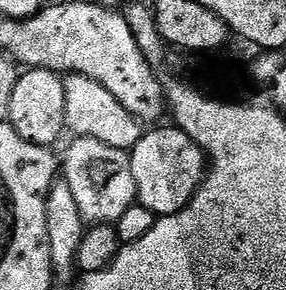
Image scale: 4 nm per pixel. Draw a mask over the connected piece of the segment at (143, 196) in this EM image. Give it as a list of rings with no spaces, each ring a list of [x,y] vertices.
[[[154,126],[151,130],[143,131],[142,137],[134,143],[133,148],[129,149],[130,161],[132,162],[132,178],[136,178],[136,194],[138,195],[137,203],[142,204],[148,210],[152,210],[154,212],[155,217],[159,216],[171,216],[172,214],[176,214],[180,211],[180,209],[184,208],[189,200],[194,197],[196,190],[202,184],[202,180],[206,177],[206,173],[208,171],[208,161],[206,158],[205,152],[203,152],[202,147],[200,147],[195,140],[190,138],[188,134],[184,134],[184,130],[177,126],[169,126],[170,128],[158,128],[162,126]]]

